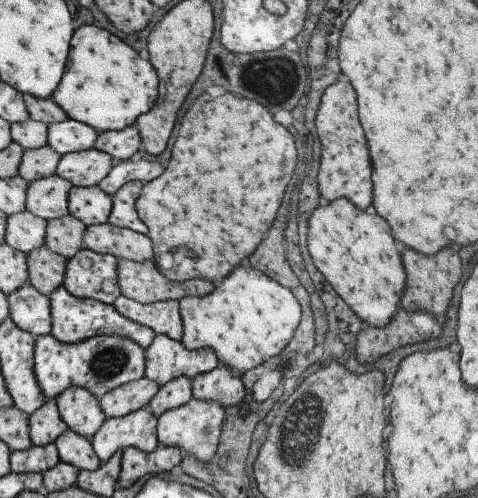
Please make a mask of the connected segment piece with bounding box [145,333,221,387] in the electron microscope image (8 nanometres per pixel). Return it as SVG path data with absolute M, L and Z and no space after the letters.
M155 333L154 340L145 349L145 377L165 385L169 380L187 376L190 380L211 371L221 362L214 350L202 347L188 350L182 341Z

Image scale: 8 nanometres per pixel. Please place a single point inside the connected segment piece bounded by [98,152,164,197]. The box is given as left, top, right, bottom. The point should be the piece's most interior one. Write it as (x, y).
(136, 168)

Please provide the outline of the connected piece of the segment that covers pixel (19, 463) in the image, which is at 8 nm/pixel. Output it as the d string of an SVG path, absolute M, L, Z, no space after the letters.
M55 442L46 446L32 445L21 451L11 451L10 464L12 473L45 473L60 461Z

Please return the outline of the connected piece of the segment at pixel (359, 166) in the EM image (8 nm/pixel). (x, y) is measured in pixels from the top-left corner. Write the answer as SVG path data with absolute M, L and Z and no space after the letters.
M344 78L330 85L322 95L321 103L315 118L318 139L321 141L321 158L316 165L318 188L326 200L348 198L360 210L366 210L372 200L372 166L368 156L368 144L358 122L356 92L344 82Z

